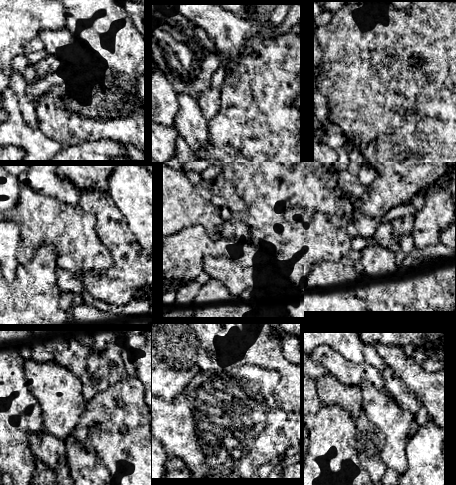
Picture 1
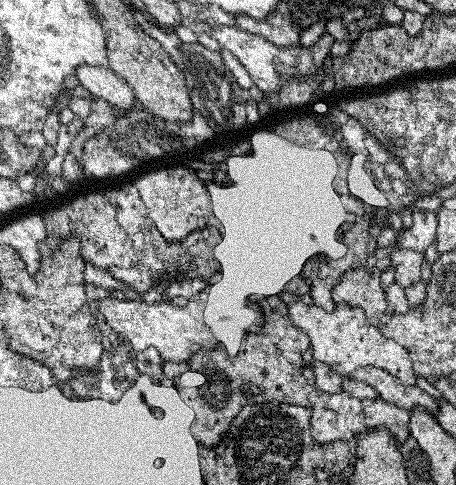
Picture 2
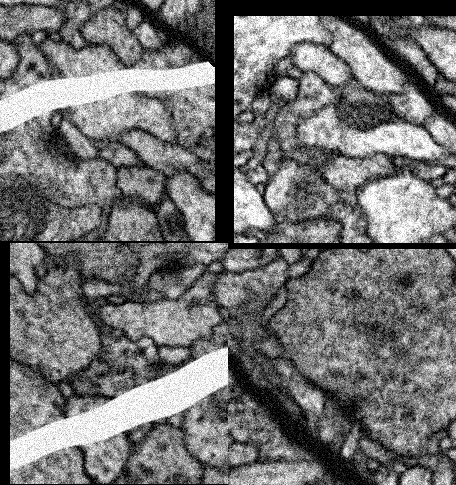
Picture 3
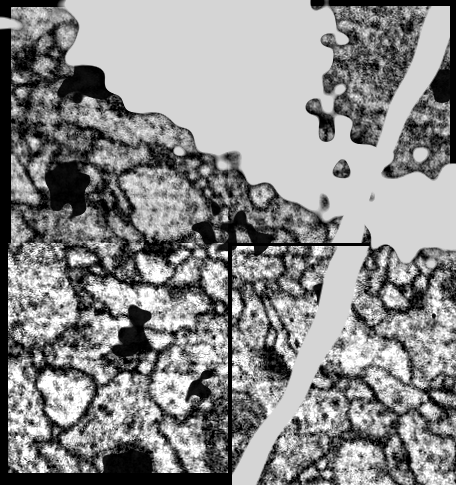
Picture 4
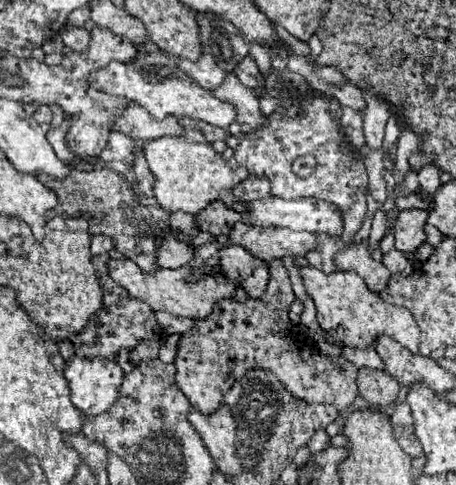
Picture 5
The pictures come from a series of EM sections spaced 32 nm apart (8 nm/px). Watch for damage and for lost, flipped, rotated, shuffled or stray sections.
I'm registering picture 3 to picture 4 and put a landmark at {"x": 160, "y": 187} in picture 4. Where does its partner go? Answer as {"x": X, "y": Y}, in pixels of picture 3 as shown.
{"x": 404, "y": 198}

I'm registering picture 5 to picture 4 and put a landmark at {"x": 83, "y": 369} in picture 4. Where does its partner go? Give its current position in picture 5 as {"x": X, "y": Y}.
{"x": 107, "y": 356}

